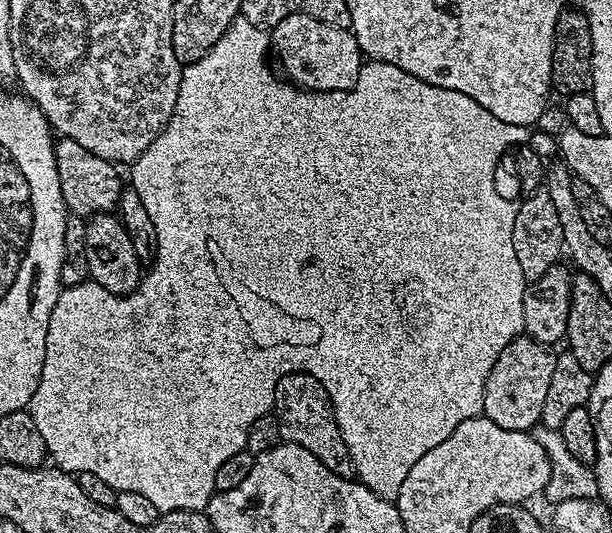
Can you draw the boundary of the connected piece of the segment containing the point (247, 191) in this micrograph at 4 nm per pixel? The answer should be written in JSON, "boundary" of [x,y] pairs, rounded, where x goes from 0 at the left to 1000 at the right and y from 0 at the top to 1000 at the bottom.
{"boundary":[[[386,36],[373,49],[369,62],[320,116],[302,122],[294,146],[294,176],[288,184],[288,206],[281,221],[268,235],[258,257],[239,276],[219,302],[212,321],[211,343],[229,364],[235,386],[242,386],[242,402],[248,409],[248,424],[255,424],[255,484],[243,497],[242,508],[234,516],[232,527],[217,548],[208,548],[203,555],[186,555],[170,537],[152,529],[116,531],[103,538],[101,550],[92,559],[92,574],[85,574],[85,597],[78,597],[78,634],[72,657],[72,694],[65,702],[65,717],[59,724],[59,739],[46,760],[46,771],[52,792],[59,792],[59,807],[65,807],[65,822],[72,822],[72,837],[80,861],[103,886],[126,889],[142,886],[157,889],[157,897],[176,904],[191,925],[203,919],[217,919],[222,927],[235,927],[235,934],[245,936],[260,957],[268,961],[322,961],[335,955],[337,946],[350,929],[350,906],[353,904],[353,882],[369,861],[379,859],[379,852],[397,846],[405,822],[405,807],[418,784],[436,779],[448,762],[448,734],[458,717],[458,709],[471,698],[502,698],[529,724],[536,747],[546,764],[546,782],[556,799],[556,814],[569,837],[569,852],[575,852],[578,869],[578,893],[601,919],[608,919],[621,934],[649,940],[654,912],[660,912],[660,897],[667,897],[667,882],[699,852],[699,844],[719,837],[752,792],[765,792],[771,784],[788,779],[788,756],[791,754],[791,724],[797,717],[797,702],[804,702],[804,687],[810,687],[810,672],[817,672],[817,657],[830,649],[830,642],[856,623],[856,552],[863,527],[856,522],[856,507],[850,507],[850,484],[843,477],[840,460],[840,418],[846,392],[842,377],[814,362],[814,345],[807,340],[807,328],[814,323],[814,306],[827,283],[832,287],[842,274],[853,274],[869,251],[866,240],[856,236],[837,236],[830,229],[817,229],[810,214],[791,206],[778,184],[766,176],[752,176],[752,169],[732,169],[719,161],[706,161],[660,131],[654,124],[641,124],[634,116],[600,111],[592,122],[582,154],[567,173],[510,173],[495,169],[466,148],[453,150],[441,120],[435,114],[444,98],[444,68],[433,51],[413,45],[399,36]]]}

